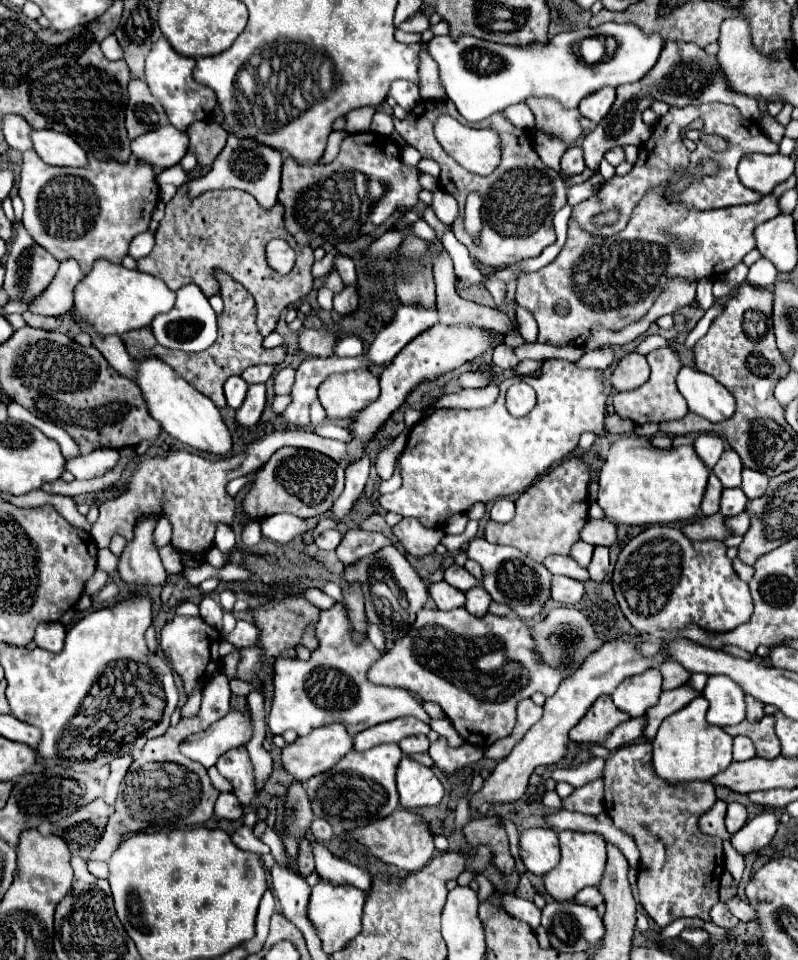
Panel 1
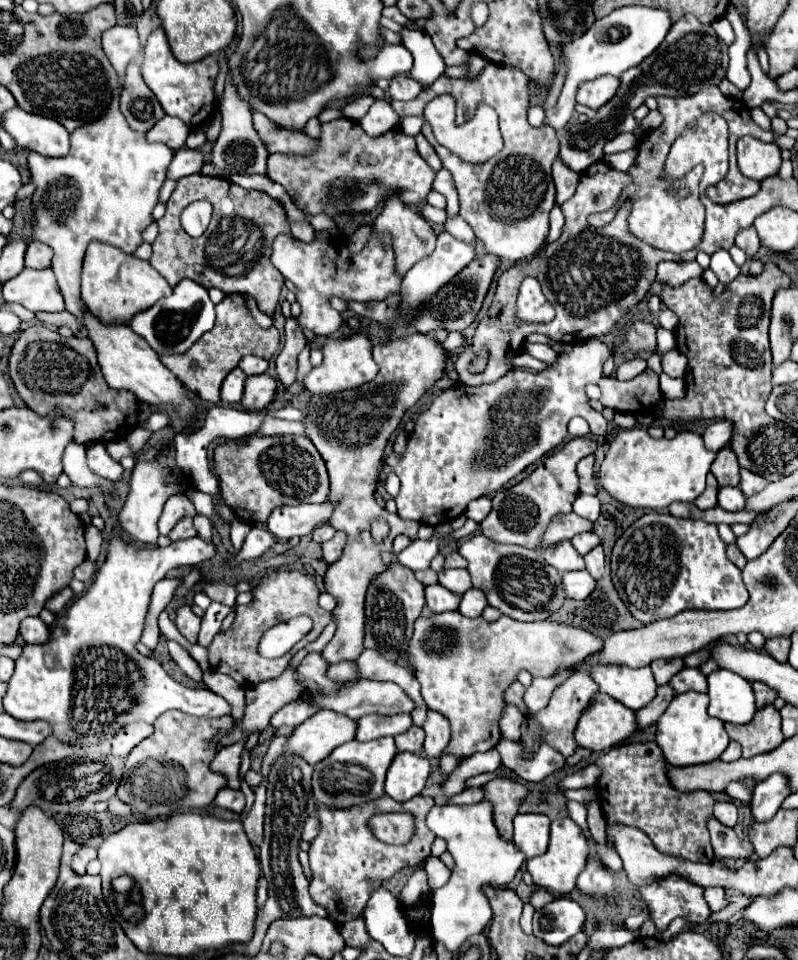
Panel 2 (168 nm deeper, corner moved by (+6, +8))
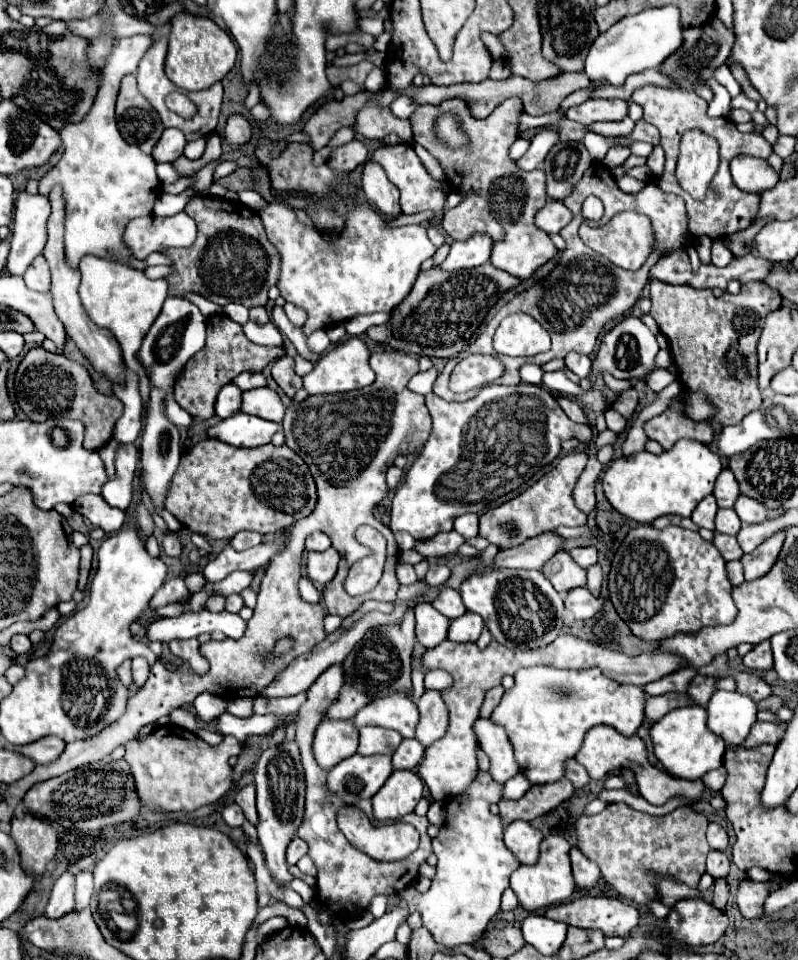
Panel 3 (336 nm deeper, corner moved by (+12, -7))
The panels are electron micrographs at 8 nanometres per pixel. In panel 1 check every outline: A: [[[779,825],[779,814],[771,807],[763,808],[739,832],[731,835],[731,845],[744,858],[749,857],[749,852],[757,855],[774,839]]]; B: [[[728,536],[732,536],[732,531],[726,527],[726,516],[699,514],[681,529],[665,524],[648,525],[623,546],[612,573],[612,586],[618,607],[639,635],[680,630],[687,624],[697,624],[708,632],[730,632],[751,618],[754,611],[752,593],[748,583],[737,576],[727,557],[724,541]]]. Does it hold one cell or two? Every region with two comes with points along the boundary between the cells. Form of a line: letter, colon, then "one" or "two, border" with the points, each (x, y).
A: one
B: two, border (679, 529), (693, 540), (713, 538), (723, 541)

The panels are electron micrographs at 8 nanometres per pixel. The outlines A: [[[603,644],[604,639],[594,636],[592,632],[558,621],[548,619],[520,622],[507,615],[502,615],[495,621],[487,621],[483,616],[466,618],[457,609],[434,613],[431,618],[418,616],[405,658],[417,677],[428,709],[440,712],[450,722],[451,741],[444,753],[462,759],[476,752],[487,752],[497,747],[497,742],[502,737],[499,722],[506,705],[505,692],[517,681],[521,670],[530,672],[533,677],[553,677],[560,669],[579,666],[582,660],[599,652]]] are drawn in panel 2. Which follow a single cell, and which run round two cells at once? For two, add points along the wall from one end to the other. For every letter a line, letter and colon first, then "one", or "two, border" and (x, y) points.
A: one

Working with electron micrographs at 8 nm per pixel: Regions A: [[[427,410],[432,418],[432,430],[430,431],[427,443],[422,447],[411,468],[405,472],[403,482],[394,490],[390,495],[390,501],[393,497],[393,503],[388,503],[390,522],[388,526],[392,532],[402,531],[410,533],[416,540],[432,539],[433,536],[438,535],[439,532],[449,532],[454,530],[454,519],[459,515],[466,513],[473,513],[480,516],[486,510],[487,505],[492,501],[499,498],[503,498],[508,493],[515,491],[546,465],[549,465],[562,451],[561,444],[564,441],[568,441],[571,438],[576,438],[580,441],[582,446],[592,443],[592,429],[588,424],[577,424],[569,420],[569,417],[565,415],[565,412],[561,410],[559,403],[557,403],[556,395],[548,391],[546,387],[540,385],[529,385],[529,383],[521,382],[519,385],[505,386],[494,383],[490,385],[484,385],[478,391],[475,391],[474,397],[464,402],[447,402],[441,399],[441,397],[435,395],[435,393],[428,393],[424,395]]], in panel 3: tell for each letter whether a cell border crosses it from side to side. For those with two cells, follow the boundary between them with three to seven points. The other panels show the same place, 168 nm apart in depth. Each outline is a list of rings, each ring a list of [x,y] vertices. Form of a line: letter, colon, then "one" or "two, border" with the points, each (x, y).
A: one

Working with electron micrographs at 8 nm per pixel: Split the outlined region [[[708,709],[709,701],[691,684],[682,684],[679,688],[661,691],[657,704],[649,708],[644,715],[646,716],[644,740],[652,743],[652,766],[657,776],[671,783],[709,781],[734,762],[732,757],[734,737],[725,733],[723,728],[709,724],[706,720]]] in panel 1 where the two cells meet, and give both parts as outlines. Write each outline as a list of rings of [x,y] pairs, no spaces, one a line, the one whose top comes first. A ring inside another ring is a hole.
[[[682,684],[673,690],[661,691],[659,701],[645,713],[644,740],[651,742],[663,720],[681,710],[701,695],[691,684]]]
[[[701,695],[659,725],[652,743],[652,766],[657,776],[671,783],[709,781],[725,771],[733,761],[734,737],[719,726],[709,724],[706,714],[709,701]]]

